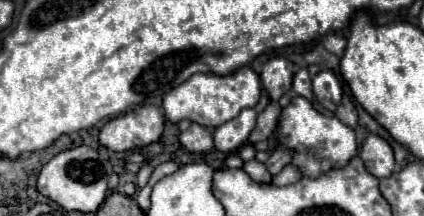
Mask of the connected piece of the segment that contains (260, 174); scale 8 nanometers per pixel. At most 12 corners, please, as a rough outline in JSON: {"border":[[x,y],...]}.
{"border":[[258,160],[244,162],[242,170],[258,184],[270,184],[272,176]]}

